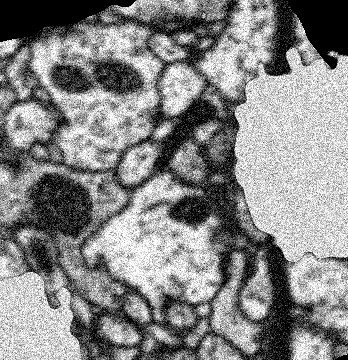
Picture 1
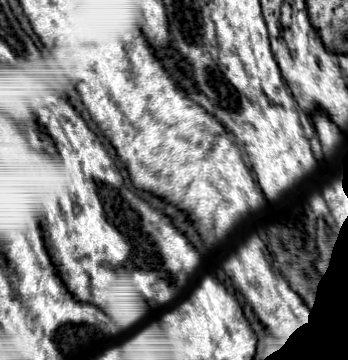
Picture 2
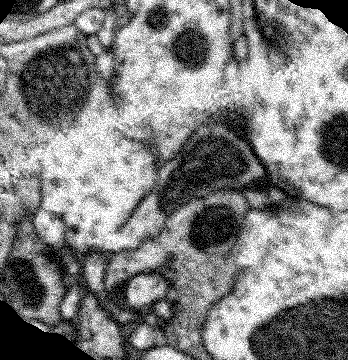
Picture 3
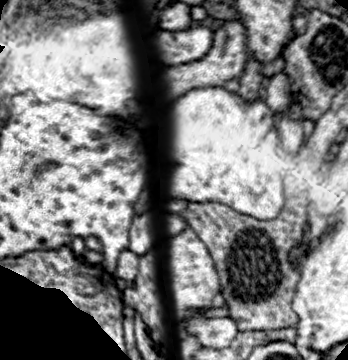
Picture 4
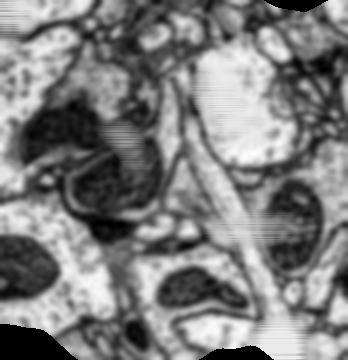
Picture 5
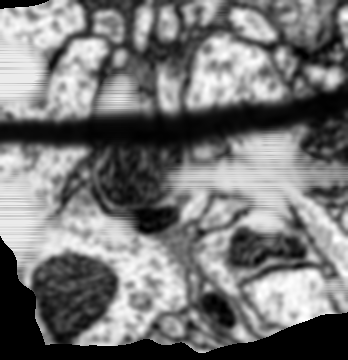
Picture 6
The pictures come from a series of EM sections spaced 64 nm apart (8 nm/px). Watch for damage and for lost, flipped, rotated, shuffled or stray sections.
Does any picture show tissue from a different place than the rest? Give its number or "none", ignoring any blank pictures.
2

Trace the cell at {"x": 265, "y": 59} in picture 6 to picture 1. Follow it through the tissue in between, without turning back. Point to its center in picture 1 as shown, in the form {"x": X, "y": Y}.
{"x": 167, "y": 246}

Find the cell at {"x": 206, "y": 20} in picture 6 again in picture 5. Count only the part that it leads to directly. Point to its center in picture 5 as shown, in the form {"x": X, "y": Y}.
{"x": 189, "y": 31}

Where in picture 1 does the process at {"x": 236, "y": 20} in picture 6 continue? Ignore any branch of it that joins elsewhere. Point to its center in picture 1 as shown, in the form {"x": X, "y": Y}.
{"x": 117, "y": 329}

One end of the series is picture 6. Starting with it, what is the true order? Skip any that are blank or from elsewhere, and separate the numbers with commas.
6, 5, 3, 4, 1

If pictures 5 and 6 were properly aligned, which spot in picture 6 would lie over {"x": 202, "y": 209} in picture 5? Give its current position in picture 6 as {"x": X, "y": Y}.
{"x": 227, "y": 158}

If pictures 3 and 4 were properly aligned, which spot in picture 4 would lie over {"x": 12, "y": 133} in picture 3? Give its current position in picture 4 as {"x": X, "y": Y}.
{"x": 294, "y": 227}

